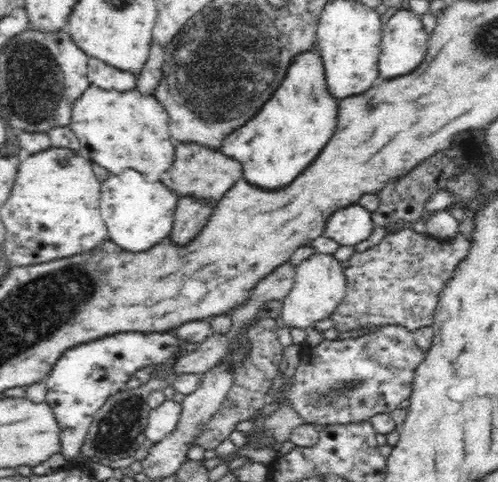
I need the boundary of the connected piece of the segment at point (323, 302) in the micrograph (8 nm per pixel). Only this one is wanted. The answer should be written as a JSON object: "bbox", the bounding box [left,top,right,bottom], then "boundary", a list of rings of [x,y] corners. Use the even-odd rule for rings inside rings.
{"bbox":[281,253,347,331],"boundary":[[[314,253],[296,266],[295,282],[284,297],[281,314],[283,322],[291,327],[304,331],[312,329],[320,320],[326,320],[346,296],[347,283],[341,262],[332,254]]]}

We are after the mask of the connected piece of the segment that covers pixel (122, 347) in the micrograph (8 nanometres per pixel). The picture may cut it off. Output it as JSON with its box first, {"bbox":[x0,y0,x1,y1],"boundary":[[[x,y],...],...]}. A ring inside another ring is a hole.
{"bbox":[42,331,183,463],"boundary":[[[178,331],[152,333],[124,333],[108,336],[95,343],[87,343],[64,352],[52,368],[52,372],[42,380],[45,385],[45,402],[52,407],[54,418],[61,428],[60,453],[65,462],[71,463],[83,454],[84,440],[88,434],[93,414],[117,392],[124,382],[130,380],[138,370],[145,366],[161,364],[170,358],[183,344]]]}

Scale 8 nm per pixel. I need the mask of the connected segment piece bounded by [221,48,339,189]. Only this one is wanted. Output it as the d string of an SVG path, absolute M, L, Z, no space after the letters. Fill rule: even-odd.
M317 48L305 49L291 58L290 68L272 98L254 118L226 136L221 149L242 163L244 179L263 189L281 189L304 172L332 138L338 110L339 99L327 87L323 57Z

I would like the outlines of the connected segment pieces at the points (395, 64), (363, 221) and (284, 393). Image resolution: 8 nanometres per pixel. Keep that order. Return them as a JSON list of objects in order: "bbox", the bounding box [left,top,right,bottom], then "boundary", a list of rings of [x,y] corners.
[{"bbox":[378,9,429,80],"boundary":[[[410,9],[396,12],[384,23],[378,63],[379,80],[396,79],[410,74],[423,63],[427,52],[429,33],[422,25],[421,17]]]},{"bbox":[324,203,376,247],"boundary":[[[359,203],[346,206],[330,216],[324,236],[342,246],[354,247],[372,235],[376,226],[372,218],[372,213]]]},{"bbox":[274,325,426,426],"boundary":[[[402,325],[383,326],[376,332],[356,339],[324,339],[310,350],[312,356],[304,354],[299,358],[296,374],[284,380],[284,386],[274,396],[274,402],[290,404],[304,422],[315,426],[359,423],[368,421],[371,416],[389,414],[396,410],[402,400],[410,398],[415,372],[426,358],[425,352],[416,345],[411,332]]]}]

